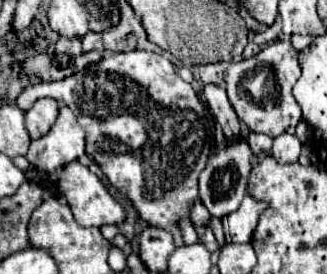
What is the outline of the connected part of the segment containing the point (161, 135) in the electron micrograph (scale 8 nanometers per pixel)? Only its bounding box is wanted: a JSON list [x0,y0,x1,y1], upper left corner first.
[17,51,207,247]

